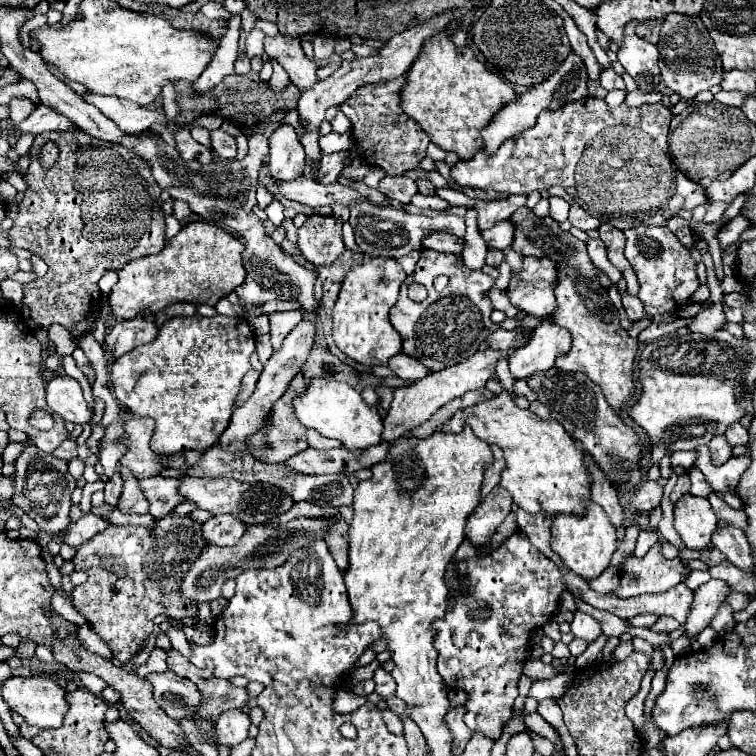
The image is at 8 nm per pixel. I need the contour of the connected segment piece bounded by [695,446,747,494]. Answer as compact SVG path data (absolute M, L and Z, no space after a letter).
M697 446L697 460L695 460L695 468L699 468L707 482L715 488L715 492L737 492L737 484L739 484L739 476L747 470L747 456L739 456L739 458L731 458L727 460L723 466L715 466L711 462L711 454L709 454L709 446Z

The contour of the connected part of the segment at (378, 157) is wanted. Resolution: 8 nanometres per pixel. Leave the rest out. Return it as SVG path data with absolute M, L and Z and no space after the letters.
M393 78L379 84L367 84L359 88L347 102L341 104L341 112L351 120L351 136L359 146L361 162L369 166L381 166L387 176L407 174L409 170L417 170L421 160L425 158L425 148L431 142L423 128L403 114L399 108L401 88L405 86L403 78Z

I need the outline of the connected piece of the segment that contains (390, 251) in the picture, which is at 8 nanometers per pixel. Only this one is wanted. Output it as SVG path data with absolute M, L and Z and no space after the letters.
M359 202L351 206L351 218L349 224L355 230L355 240L357 246L369 254L369 256L389 256L389 258L399 258L405 256L413 250L419 250L419 242L431 234L431 230L441 230L441 232L451 232L457 238L465 236L465 218L455 216L455 214L437 214L435 218L425 216L425 214L407 214L395 208L381 208L371 202Z

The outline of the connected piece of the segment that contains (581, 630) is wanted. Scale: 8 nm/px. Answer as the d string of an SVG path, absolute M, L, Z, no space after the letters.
M578 610L574 613L570 632L575 637L581 638L589 644L594 642L602 634L600 623L590 615Z

